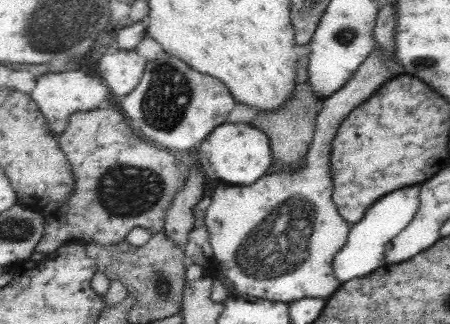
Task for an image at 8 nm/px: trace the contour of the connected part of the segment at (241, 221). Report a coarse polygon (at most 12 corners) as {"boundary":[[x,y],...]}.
{"boundary":[[376,49],[321,102],[304,167],[218,186],[210,273],[236,294],[327,299],[351,224],[336,126],[392,79]]}

